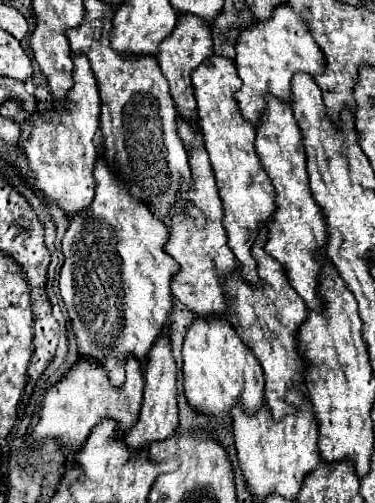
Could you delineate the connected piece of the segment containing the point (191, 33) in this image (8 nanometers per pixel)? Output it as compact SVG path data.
M179 16L171 36L167 36L163 40L163 44L159 46L159 54L157 54L161 72L163 72L165 80L169 82L169 90L171 90L171 96L175 100L177 110L179 110L181 118L189 120L193 126L197 126L197 122L195 122L197 104L195 104L195 96L193 96L193 88L191 88L191 72L205 58L209 58L209 54L213 54L211 30L209 30L209 24L197 16Z

